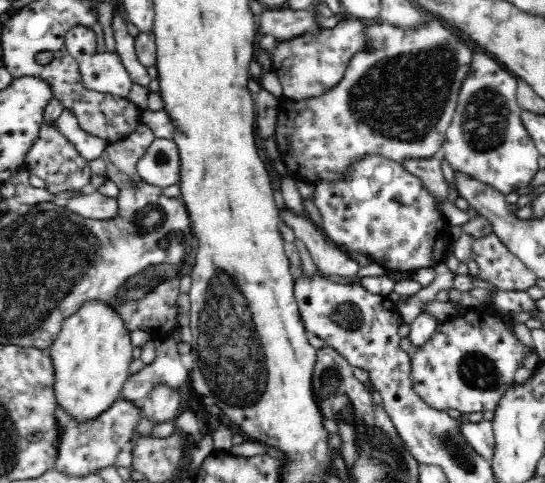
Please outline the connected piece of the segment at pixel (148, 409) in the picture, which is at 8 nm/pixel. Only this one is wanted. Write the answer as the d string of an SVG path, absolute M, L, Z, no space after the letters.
M160 386L143 400L143 414L153 424L174 422L181 407L178 389Z

